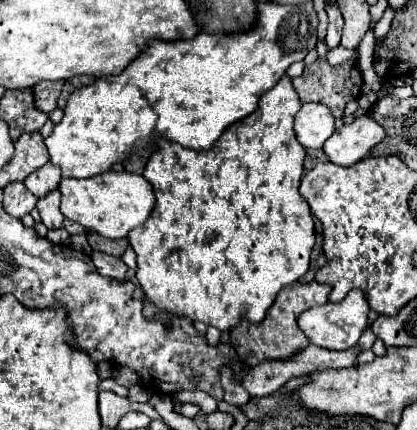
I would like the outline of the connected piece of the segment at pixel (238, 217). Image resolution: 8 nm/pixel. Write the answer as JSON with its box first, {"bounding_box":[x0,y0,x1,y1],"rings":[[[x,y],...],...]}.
{"bounding_box":[127,75,315,333],"rings":[[[283,75],[277,85],[273,89],[269,89],[261,99],[259,99],[259,107],[255,113],[251,113],[249,117],[245,117],[239,123],[233,123],[219,139],[217,143],[209,149],[209,151],[193,151],[193,149],[185,149],[173,141],[165,141],[159,139],[159,151],[155,151],[145,167],[143,177],[153,185],[155,189],[155,209],[151,213],[151,217],[135,227],[127,237],[129,243],[133,247],[133,251],[137,253],[137,281],[145,291],[145,307],[143,313],[147,319],[153,319],[159,313],[169,313],[175,317],[189,317],[191,321],[203,321],[207,325],[217,327],[221,333],[231,331],[241,319],[247,319],[251,323],[261,323],[265,319],[267,309],[273,305],[277,293],[295,283],[297,279],[301,279],[307,269],[309,269],[309,261],[311,261],[311,251],[315,245],[315,223],[313,223],[313,215],[311,209],[307,205],[307,201],[301,197],[299,193],[299,181],[303,175],[303,159],[305,159],[305,149],[301,147],[301,143],[295,139],[293,133],[293,117],[301,107],[301,101],[293,89],[293,83],[287,75]]]}

